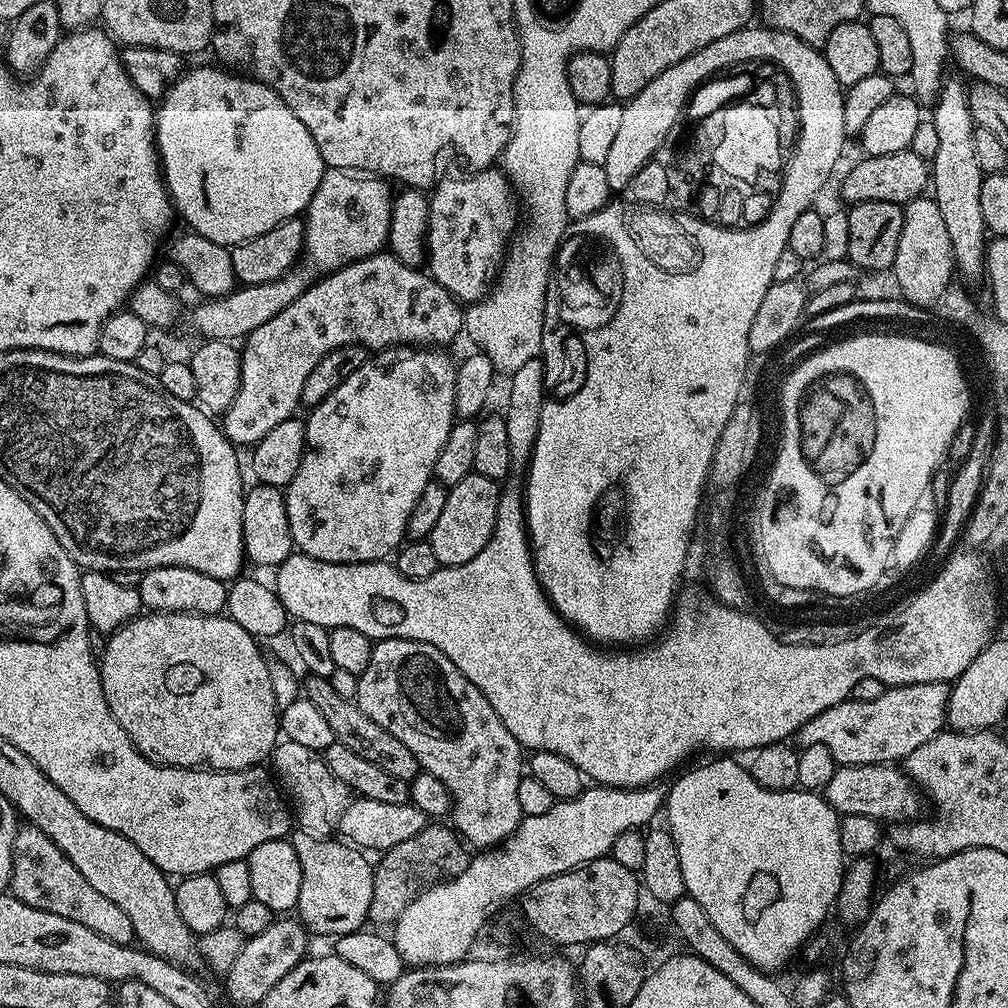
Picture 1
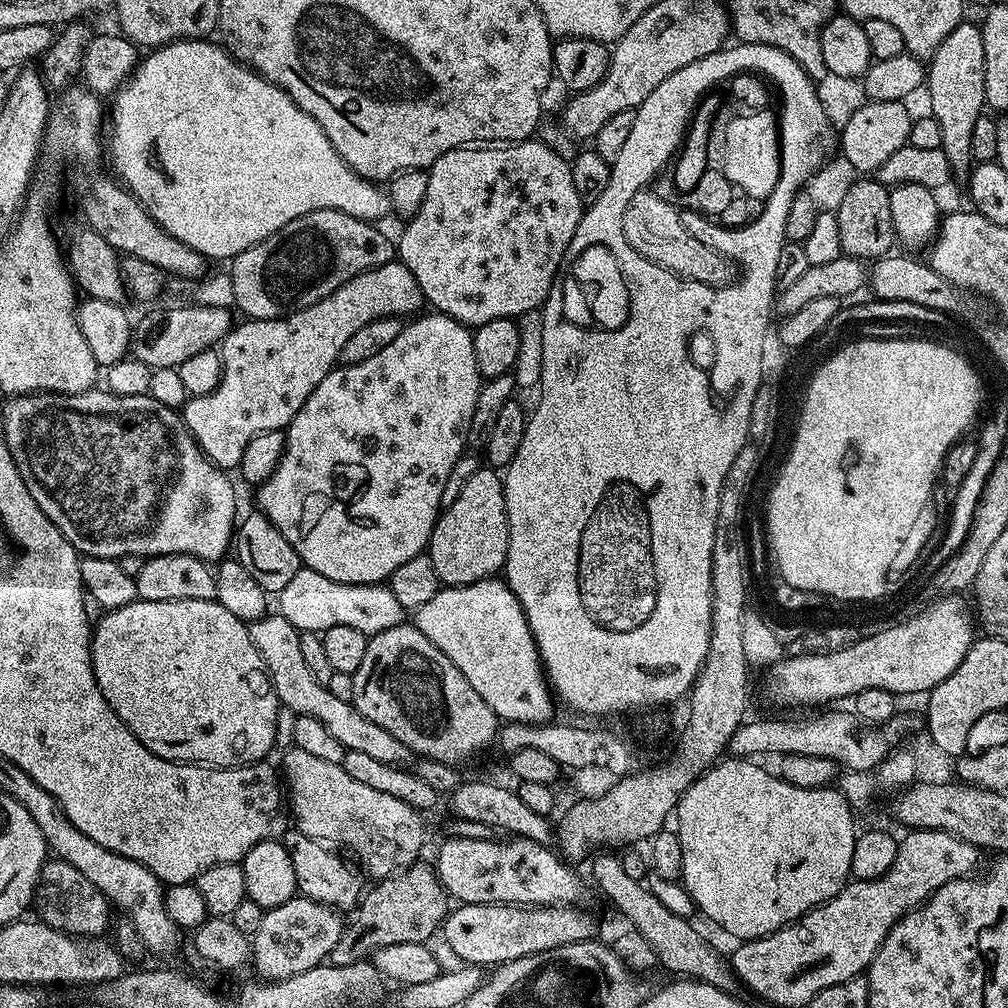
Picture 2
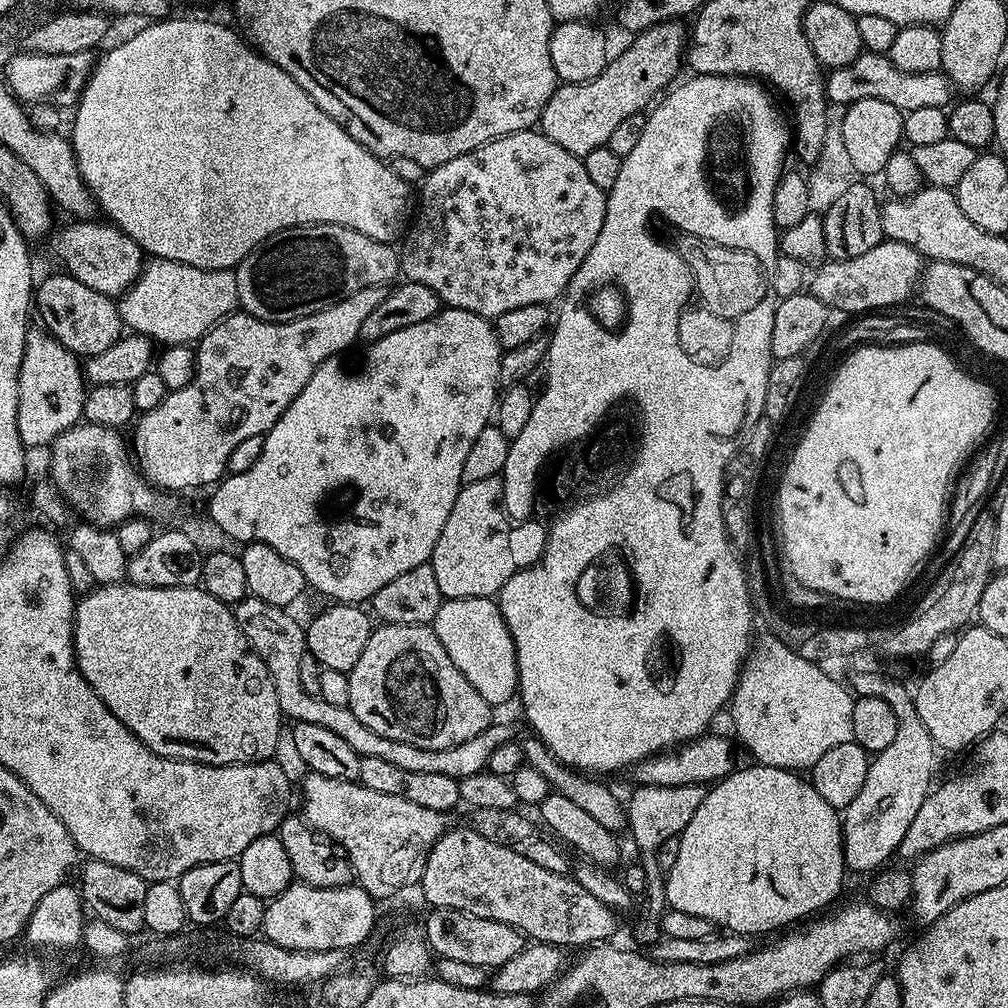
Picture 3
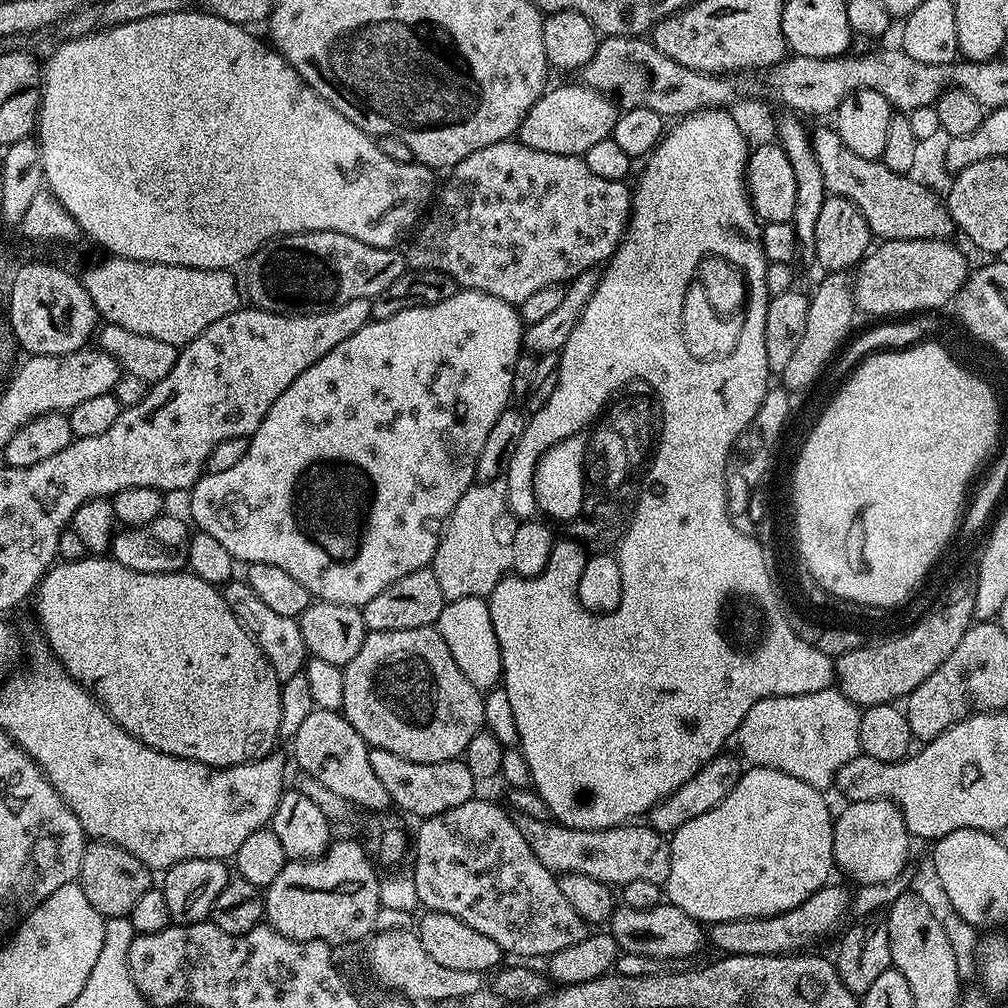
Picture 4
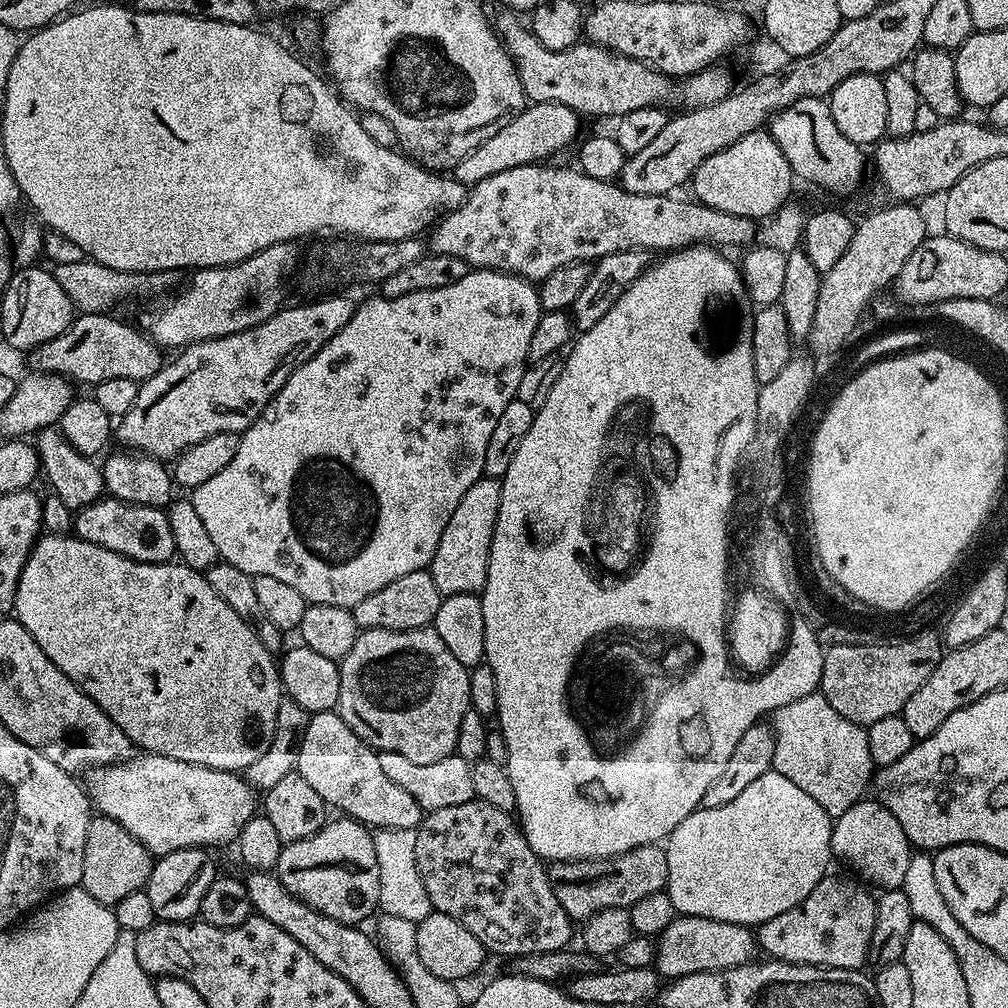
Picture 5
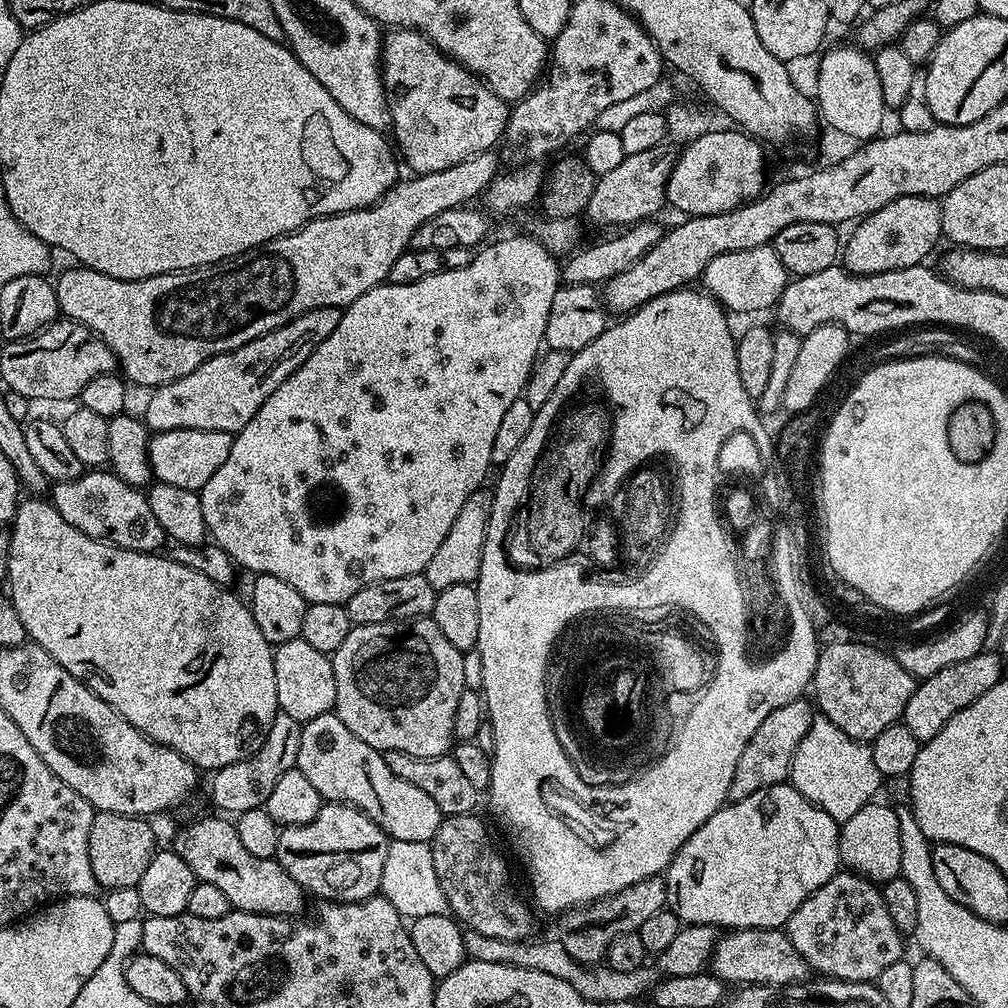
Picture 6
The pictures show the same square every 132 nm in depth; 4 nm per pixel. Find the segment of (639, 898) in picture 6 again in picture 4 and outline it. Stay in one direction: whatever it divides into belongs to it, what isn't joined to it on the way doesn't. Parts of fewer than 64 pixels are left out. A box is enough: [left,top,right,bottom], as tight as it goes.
[511,811,672,886]

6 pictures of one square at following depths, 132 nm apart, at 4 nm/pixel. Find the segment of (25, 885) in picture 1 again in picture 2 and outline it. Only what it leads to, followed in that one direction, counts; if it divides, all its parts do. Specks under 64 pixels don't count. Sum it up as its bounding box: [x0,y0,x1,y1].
[34,858,114,937]

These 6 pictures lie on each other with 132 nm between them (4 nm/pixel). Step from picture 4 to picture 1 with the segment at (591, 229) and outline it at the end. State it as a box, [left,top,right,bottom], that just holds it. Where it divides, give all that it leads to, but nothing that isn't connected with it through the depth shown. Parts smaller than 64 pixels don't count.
[426,167,522,306]

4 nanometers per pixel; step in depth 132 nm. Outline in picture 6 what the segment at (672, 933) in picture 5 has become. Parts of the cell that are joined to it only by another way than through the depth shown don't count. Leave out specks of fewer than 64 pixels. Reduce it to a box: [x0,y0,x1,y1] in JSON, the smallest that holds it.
[710,928,810,986]

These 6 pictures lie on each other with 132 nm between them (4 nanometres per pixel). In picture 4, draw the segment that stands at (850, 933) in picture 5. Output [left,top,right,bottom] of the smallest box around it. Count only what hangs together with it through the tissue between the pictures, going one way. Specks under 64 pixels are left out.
[708,882,849,956]

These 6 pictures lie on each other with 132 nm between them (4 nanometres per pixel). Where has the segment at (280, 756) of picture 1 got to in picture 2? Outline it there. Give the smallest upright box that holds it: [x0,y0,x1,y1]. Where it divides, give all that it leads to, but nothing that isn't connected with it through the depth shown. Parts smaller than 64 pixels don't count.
[280,746,426,879]

